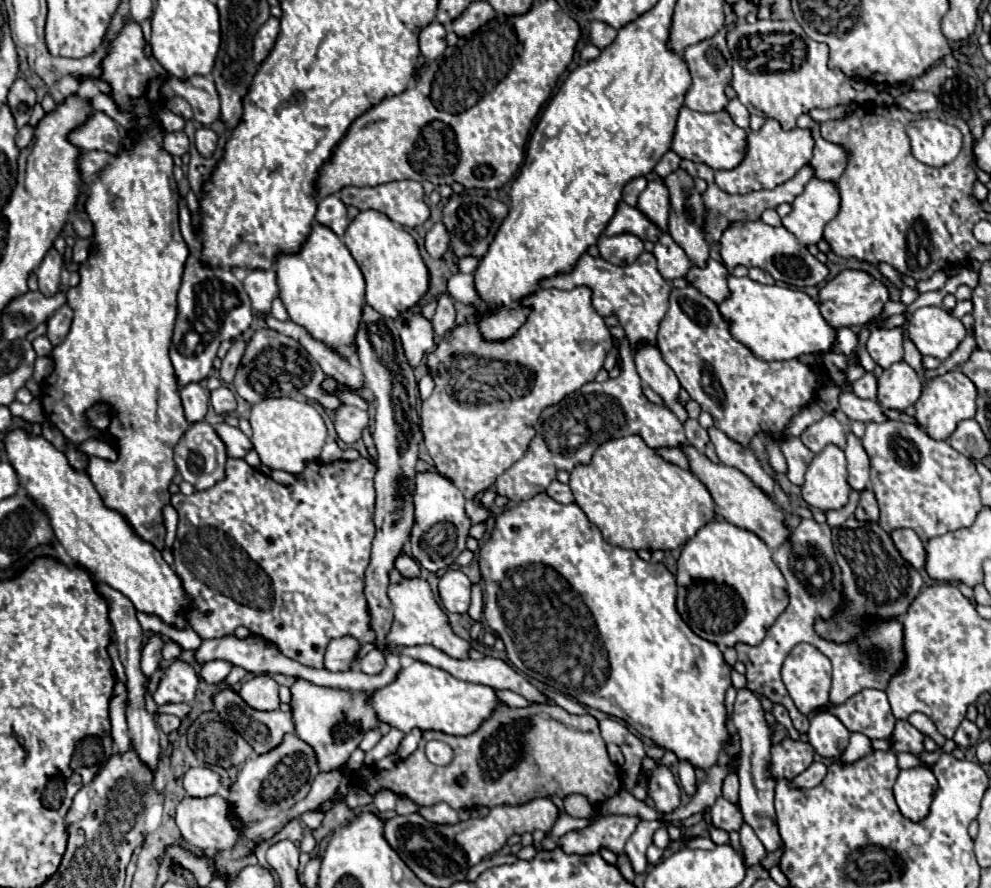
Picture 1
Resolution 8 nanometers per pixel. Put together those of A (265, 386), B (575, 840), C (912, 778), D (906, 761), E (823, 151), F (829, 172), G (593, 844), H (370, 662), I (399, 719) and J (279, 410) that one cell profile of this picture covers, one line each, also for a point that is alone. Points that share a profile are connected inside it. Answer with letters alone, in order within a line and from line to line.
A
B G
C
D
E F
H
I
J

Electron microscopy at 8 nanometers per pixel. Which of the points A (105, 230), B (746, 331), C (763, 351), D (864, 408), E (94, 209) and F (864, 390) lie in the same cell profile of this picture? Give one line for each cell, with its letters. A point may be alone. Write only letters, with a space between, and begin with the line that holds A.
A E
B C
D
F

